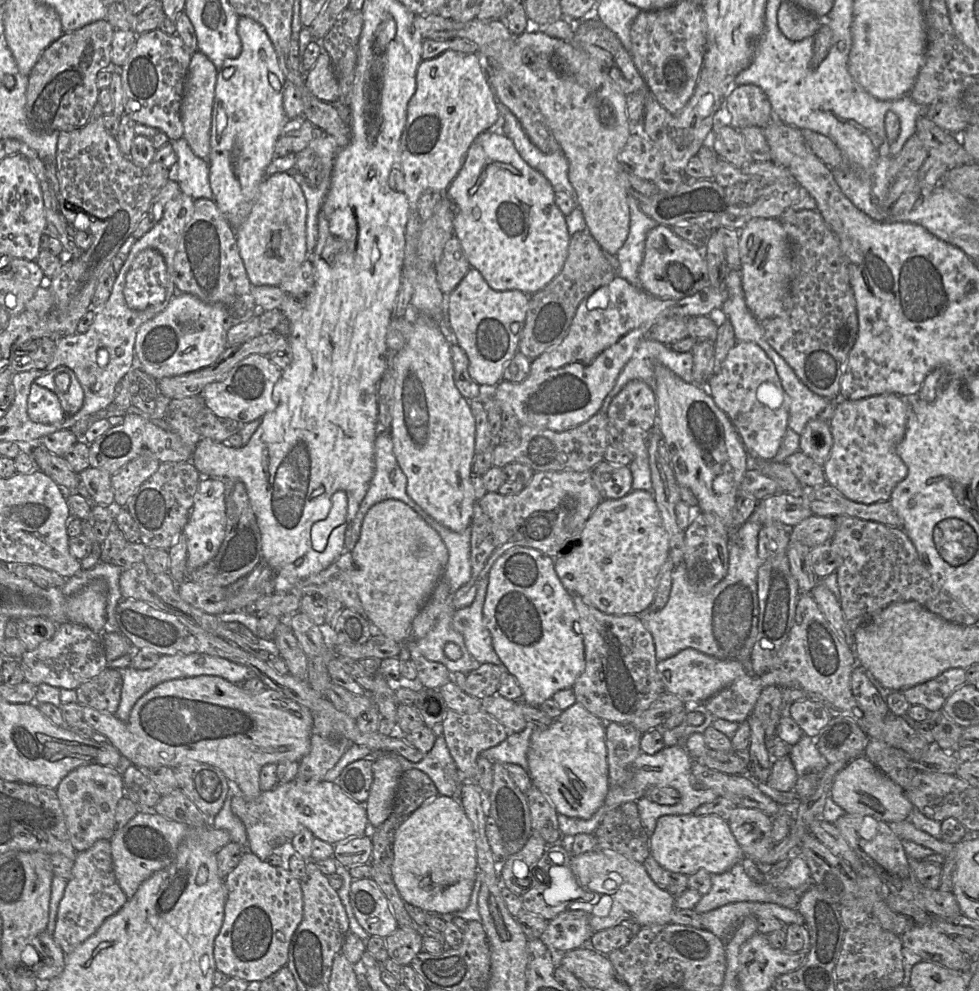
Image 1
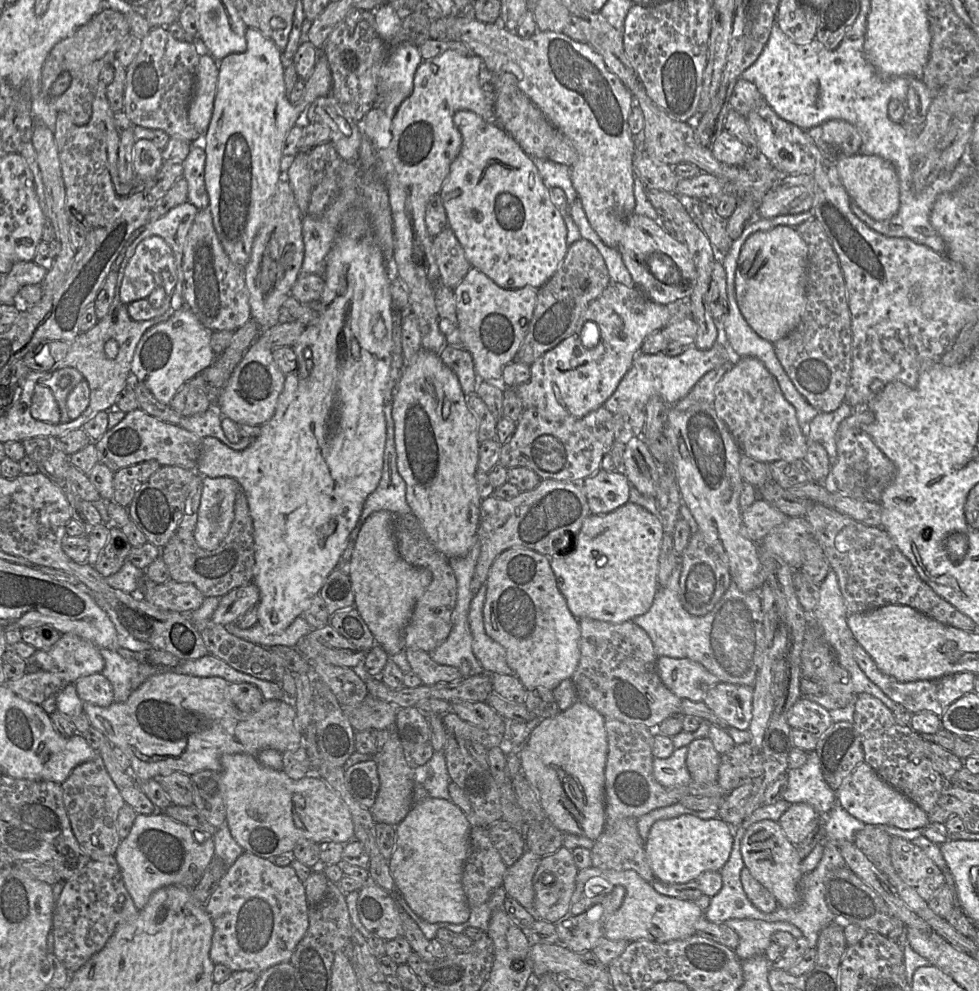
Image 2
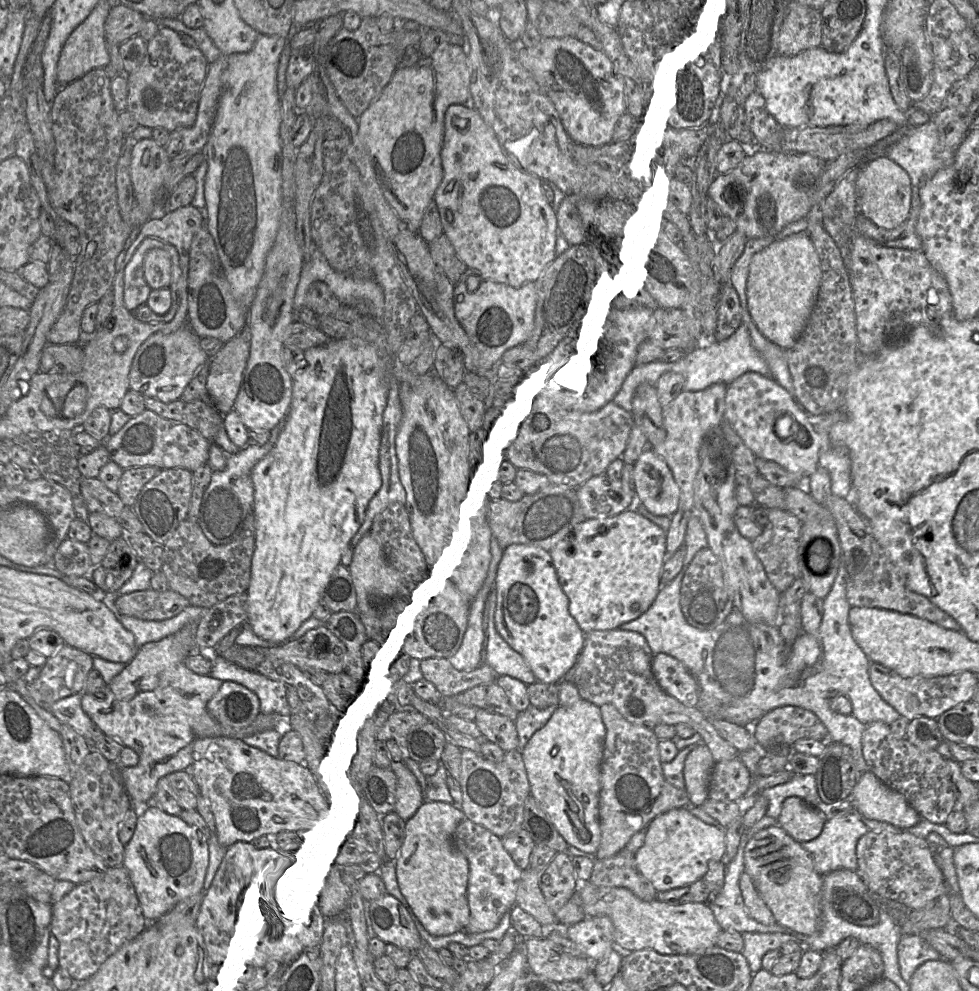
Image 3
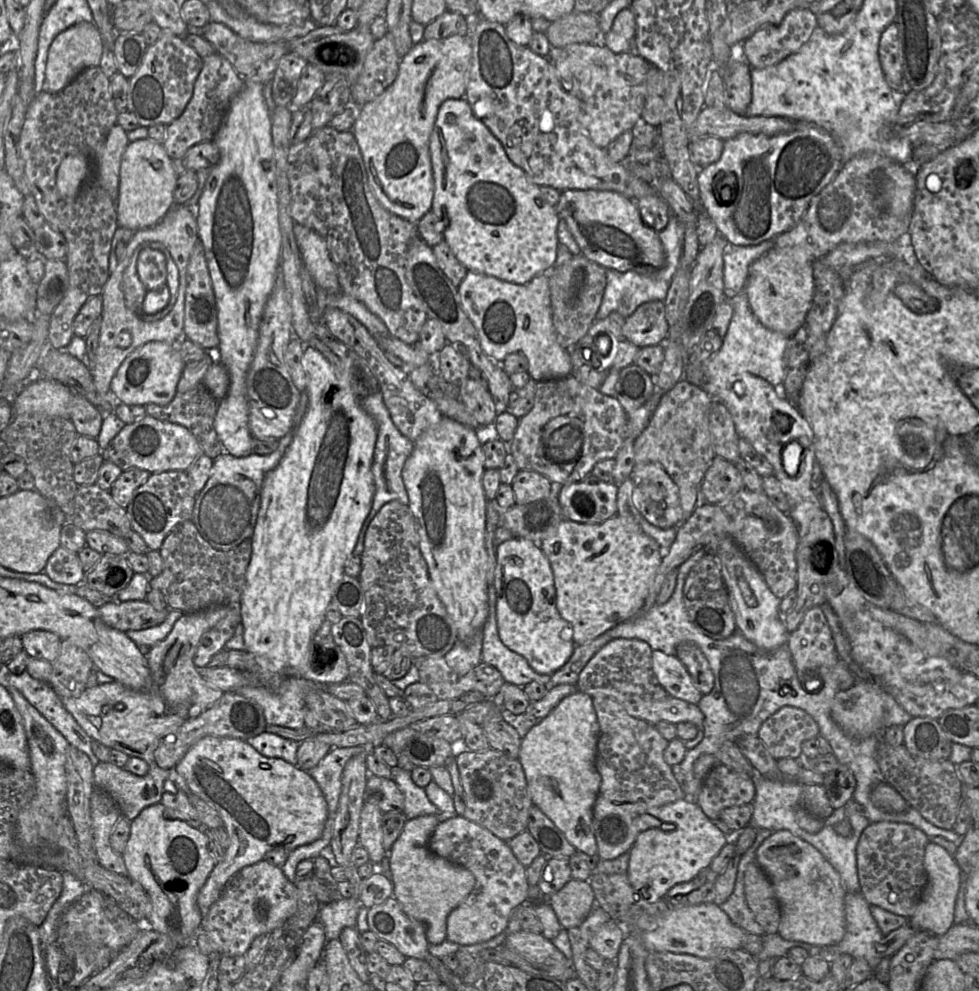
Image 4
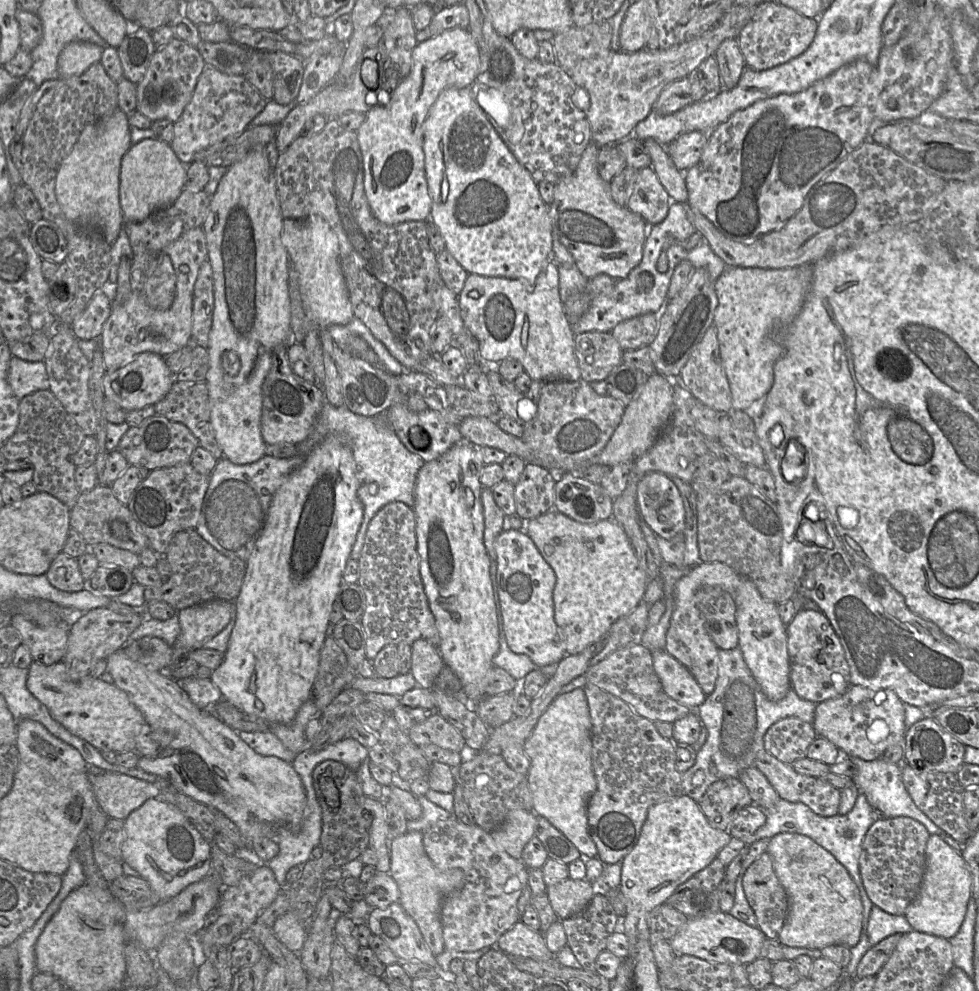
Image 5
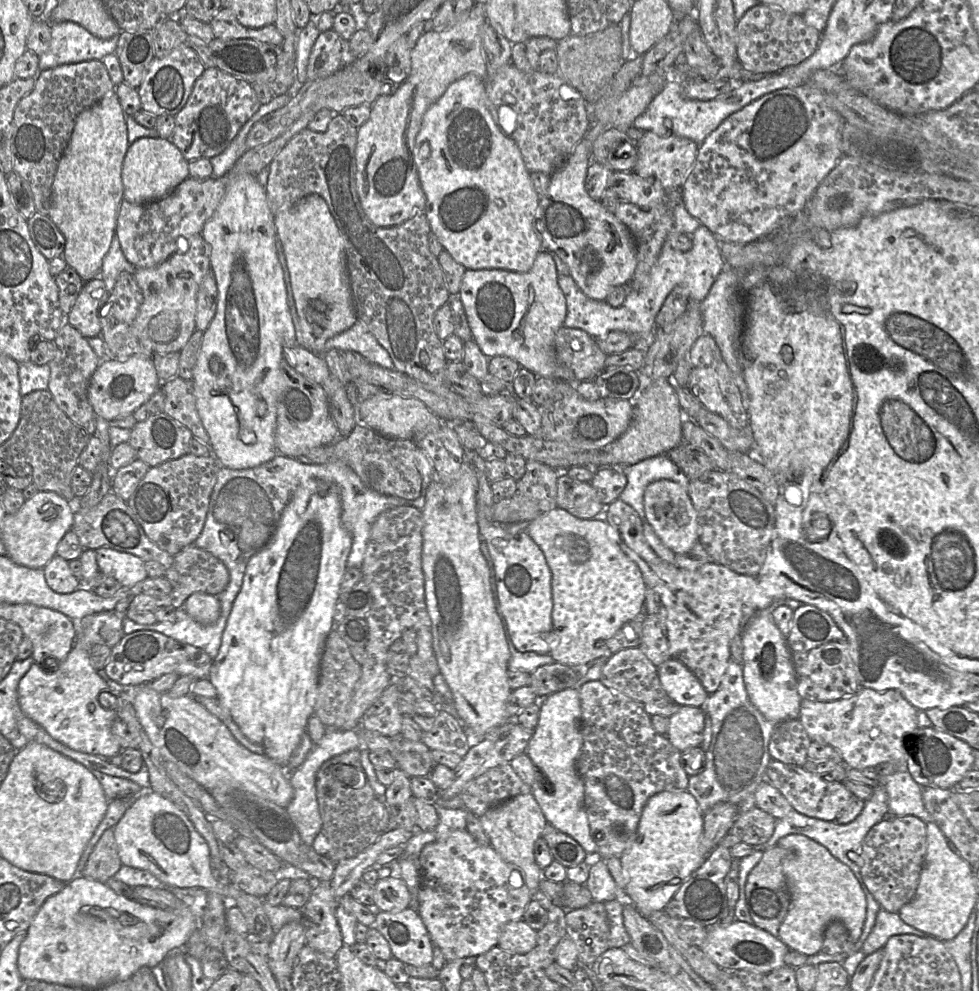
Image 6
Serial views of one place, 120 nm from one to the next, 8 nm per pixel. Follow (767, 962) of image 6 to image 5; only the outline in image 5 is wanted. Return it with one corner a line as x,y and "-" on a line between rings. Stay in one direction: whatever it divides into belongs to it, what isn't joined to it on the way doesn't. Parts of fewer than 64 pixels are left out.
718,911
699,918
689,918
668,941
676,955
690,955
717,963
747,965
760,957
765,939
766,936
757,926
749,926
729,913

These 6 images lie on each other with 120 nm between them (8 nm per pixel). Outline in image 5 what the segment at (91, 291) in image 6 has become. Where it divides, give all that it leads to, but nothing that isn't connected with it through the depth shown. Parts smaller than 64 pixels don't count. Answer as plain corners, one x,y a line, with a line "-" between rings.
102,290
93,294
85,310
73,321
71,328
78,340
97,340
111,313
111,301

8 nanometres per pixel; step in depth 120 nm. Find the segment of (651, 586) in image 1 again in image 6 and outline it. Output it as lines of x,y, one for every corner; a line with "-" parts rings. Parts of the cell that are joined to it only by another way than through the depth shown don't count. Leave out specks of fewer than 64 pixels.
554,507
529,522
525,531
544,553
552,573
552,624
556,639
549,655
556,663
568,666
593,665
599,658
609,659
613,654
605,642
625,623
644,612
647,587
639,567
623,552
607,521
579,519

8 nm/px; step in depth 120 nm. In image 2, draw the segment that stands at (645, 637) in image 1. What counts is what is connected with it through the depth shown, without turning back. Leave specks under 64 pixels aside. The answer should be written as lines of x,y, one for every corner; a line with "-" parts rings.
590,618
579,620
580,659
571,678
578,700
593,707
604,718
617,719
628,724
641,724
648,729
656,727
665,719
679,716
681,699
673,694
659,678
653,643
648,634
641,627
627,621
621,624
612,624

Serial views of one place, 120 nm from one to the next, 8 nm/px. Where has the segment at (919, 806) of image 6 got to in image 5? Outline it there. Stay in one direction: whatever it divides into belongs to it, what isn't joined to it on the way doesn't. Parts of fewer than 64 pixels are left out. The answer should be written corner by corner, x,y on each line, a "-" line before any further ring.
854,756
849,758
857,768
857,772
855,776
852,777
852,780
857,786
859,794
864,794
870,805
876,809
883,818
913,818
923,824
931,835
939,835
943,839
943,834
946,833
916,806
906,790
902,780
900,765
889,763
882,757
872,761
866,761

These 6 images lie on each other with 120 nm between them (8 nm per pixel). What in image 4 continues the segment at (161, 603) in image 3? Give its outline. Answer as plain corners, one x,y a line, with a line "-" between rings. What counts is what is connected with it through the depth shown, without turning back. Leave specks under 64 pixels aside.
112,600
98,610
105,624
126,633
129,630
141,630
161,624
170,609
157,610
146,600

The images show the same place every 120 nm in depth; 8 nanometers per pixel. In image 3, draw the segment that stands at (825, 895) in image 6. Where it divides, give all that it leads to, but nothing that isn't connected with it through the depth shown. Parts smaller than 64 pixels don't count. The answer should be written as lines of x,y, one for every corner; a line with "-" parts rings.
769,826
751,837
744,850
744,866
777,924
805,935
818,930
823,876
815,870
809,853
781,826

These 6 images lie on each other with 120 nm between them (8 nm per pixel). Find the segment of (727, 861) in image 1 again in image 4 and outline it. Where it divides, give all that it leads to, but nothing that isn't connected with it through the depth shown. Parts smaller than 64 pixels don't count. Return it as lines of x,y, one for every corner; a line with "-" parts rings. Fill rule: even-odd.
682,798
652,808
651,814
661,824
639,833
630,849
626,874
634,891
642,899
654,903
662,899
673,886
692,880
701,870
709,867
729,838
692,799
-
668,823
674,824
673,832
661,829
662,824

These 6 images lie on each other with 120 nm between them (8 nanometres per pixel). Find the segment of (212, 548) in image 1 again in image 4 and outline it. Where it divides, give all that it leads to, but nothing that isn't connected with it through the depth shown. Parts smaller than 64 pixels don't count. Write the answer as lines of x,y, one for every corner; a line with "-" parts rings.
295,422
292,429
279,439
278,448
268,455
259,455
255,452
246,457
237,457
228,452
215,459
215,464
210,478
201,492
196,496
194,510
191,520
195,524
200,535
214,548
220,551
229,551
237,547
247,538
252,538
257,523
258,513
261,506
261,494
263,482
266,475
273,470
288,446
290,445
294,433

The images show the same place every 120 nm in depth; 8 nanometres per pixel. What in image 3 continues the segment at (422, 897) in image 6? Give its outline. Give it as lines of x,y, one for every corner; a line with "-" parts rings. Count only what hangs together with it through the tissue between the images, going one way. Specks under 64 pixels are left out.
468,818
458,823
452,835
452,842
465,856
469,865
467,900
470,916
463,930
469,933
493,930
503,915
516,905
516,892
522,869
504,849
501,838

